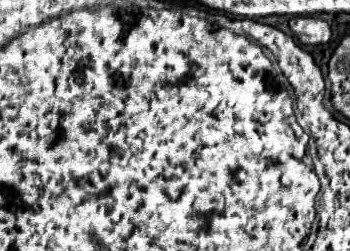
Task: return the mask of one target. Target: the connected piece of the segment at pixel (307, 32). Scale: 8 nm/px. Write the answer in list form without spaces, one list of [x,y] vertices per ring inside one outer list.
[[[292,17],[290,29],[302,45],[324,45],[330,41],[330,25],[318,17]]]

